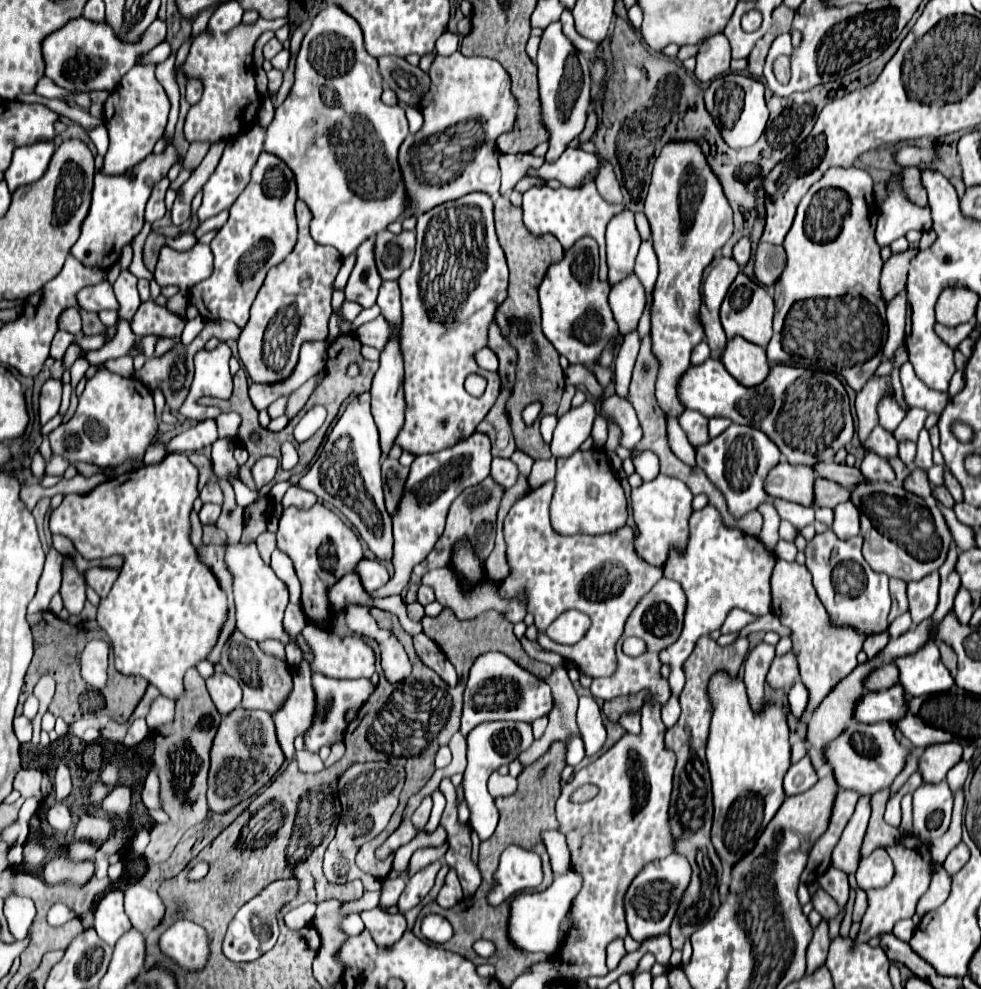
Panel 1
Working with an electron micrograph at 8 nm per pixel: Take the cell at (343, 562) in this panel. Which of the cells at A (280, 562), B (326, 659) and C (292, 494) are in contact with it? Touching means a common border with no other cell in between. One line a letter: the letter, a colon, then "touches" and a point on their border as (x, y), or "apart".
A: touches (295, 572)
B: touches (317, 625)
C: touches (300, 507)

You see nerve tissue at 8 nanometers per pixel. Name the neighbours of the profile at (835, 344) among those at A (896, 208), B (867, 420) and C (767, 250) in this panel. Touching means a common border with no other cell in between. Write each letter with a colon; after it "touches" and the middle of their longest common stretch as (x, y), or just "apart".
A: touches (875, 240)
B: touches (866, 383)
C: touches (783, 266)

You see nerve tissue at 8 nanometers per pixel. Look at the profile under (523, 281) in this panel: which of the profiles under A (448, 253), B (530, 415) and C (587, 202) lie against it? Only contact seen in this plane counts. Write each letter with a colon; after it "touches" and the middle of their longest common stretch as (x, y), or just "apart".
A: touches (504, 258)
B: touches (538, 416)
C: touches (541, 234)

